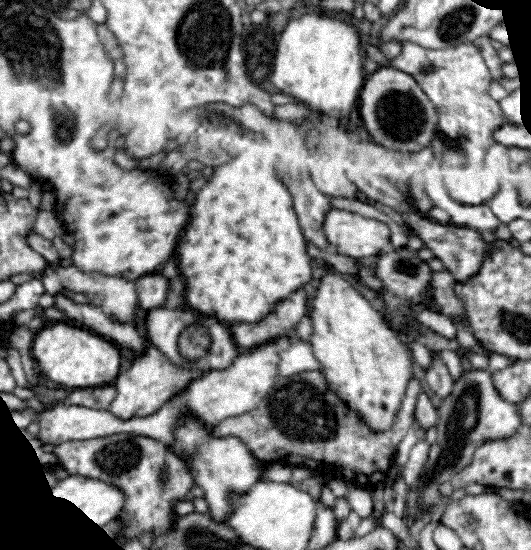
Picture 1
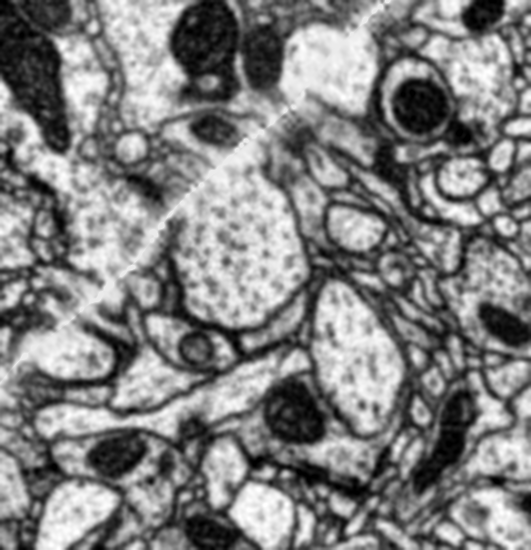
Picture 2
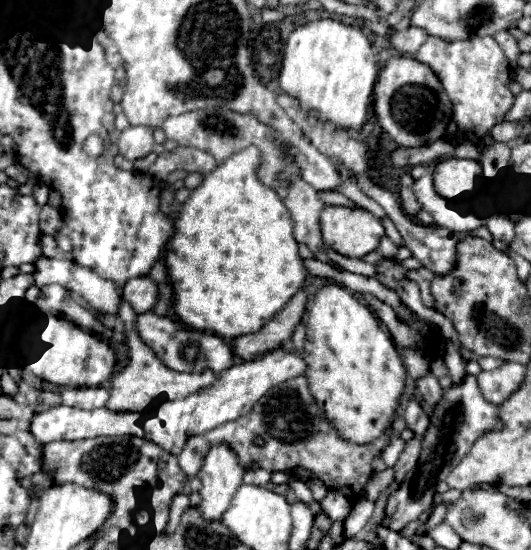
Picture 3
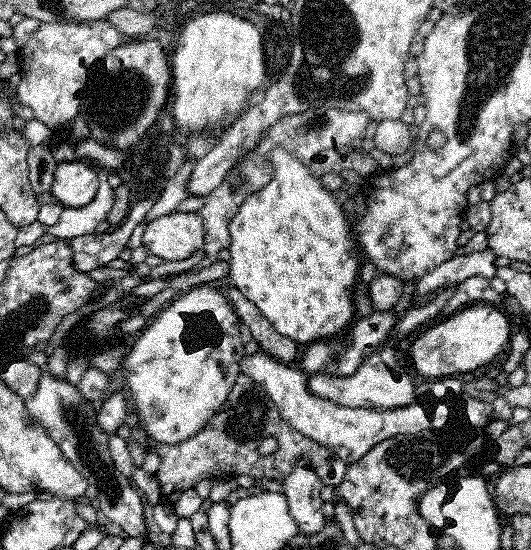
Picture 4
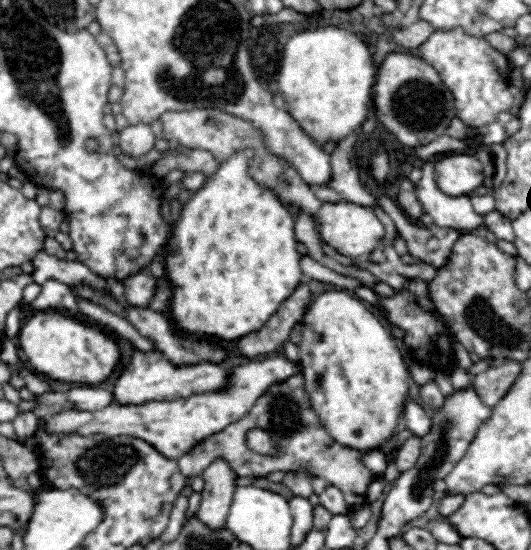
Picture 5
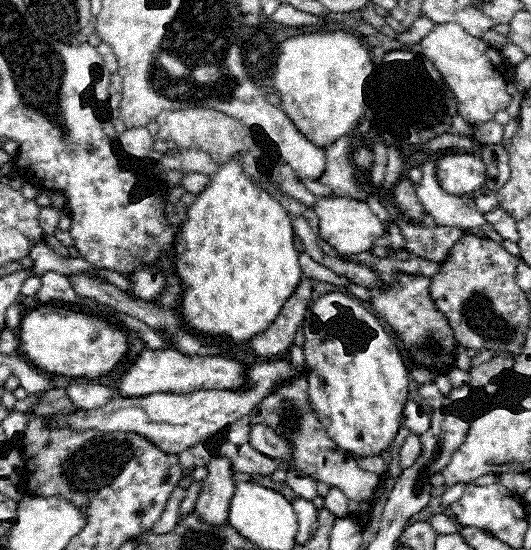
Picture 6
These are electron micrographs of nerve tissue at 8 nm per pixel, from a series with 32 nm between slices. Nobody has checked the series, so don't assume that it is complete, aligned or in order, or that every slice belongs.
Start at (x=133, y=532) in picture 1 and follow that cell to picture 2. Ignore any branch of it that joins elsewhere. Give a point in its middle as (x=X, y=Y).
(x=150, y=472)

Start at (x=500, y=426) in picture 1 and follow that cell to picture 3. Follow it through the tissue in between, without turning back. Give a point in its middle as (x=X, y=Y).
(x=464, y=416)

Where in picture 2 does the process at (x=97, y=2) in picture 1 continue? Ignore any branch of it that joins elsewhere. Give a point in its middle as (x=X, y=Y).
(x=93, y=27)

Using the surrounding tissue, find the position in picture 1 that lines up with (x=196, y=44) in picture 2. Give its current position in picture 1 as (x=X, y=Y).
(x=197, y=41)

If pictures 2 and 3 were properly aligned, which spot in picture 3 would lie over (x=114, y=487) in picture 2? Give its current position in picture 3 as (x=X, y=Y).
(x=109, y=491)

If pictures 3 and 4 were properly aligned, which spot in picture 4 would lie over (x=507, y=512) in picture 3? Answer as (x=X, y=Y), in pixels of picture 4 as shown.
(x=30, y=520)

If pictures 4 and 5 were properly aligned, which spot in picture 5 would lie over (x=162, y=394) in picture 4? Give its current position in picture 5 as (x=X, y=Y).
(x=375, y=402)

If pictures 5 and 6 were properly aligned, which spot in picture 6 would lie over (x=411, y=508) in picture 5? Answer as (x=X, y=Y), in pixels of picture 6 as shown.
(x=412, y=506)

